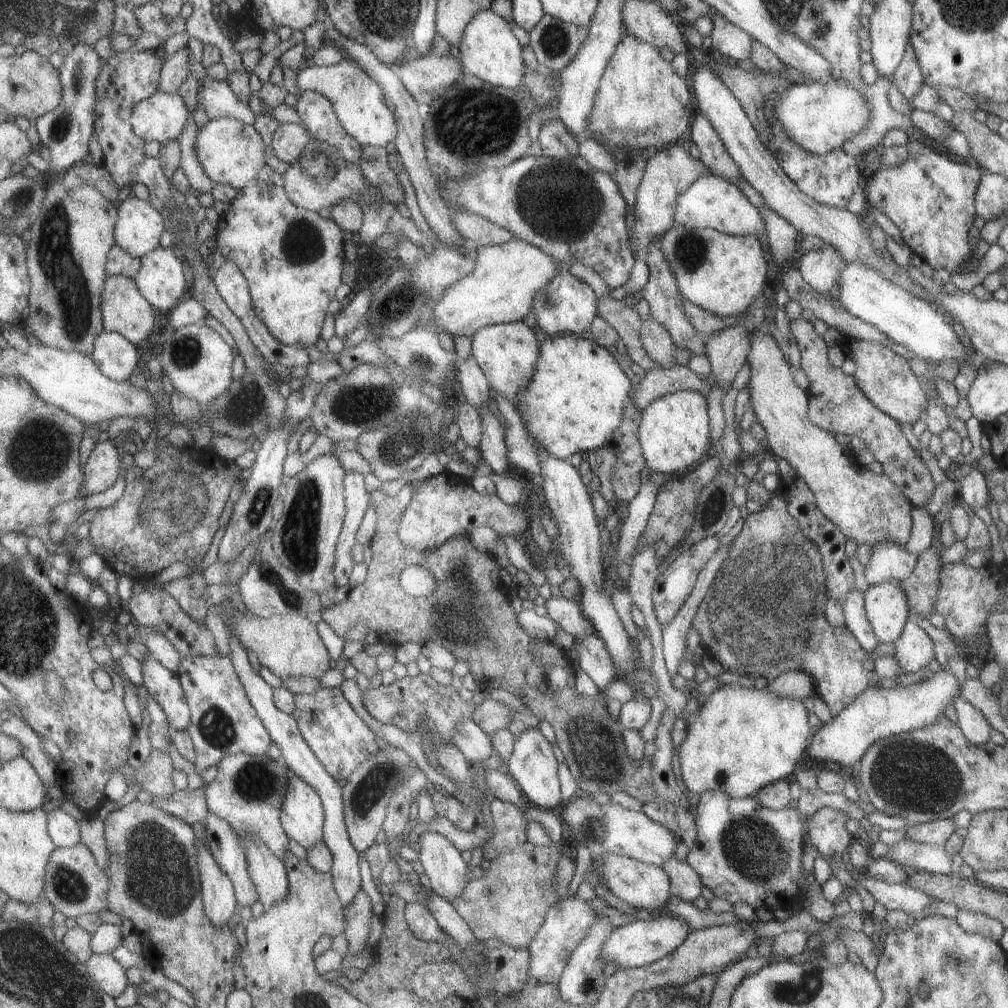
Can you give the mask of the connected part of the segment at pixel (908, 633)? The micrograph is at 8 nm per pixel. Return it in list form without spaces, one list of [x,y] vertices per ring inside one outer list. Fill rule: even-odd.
[[[907,619],[899,638],[893,642],[892,658],[901,672],[917,672],[934,658],[933,642],[924,628]]]

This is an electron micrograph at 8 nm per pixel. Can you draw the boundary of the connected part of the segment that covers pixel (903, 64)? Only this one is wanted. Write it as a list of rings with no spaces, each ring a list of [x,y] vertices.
[[[906,46],[903,58],[901,58],[891,74],[891,81],[895,84],[901,96],[907,100],[907,103],[919,92],[923,77],[917,66],[915,56],[913,56],[911,46]]]

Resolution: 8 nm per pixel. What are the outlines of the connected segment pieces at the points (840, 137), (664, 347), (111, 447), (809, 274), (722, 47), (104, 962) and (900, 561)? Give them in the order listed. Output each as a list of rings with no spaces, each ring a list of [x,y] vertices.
[[[830,81],[827,84],[791,83],[787,90],[773,94],[771,106],[773,118],[779,122],[787,138],[791,138],[791,142],[795,142],[807,154],[817,156],[839,149],[847,138],[859,134],[871,118],[871,110],[867,108],[867,102],[863,102],[859,92],[841,81]]]
[[[647,317],[640,322],[639,342],[649,360],[653,360],[659,368],[671,368],[677,365],[673,360],[673,341],[667,334],[667,329]]]
[[[108,439],[95,444],[85,463],[88,496],[111,488],[121,474],[121,449],[119,440]]]
[[[825,244],[819,250],[799,254],[795,262],[799,264],[796,271],[803,278],[803,282],[830,299],[830,290],[836,283],[835,278],[842,267],[837,250],[831,244]]]
[[[719,14],[711,16],[710,21],[713,24],[713,28],[709,32],[709,38],[711,38],[710,51],[719,52],[731,63],[746,66],[752,38],[744,30],[739,30]]]
[[[93,953],[86,965],[99,986],[113,998],[121,996],[129,985],[127,968],[112,954]]]
[[[877,542],[870,547],[868,561],[863,565],[864,583],[901,582],[913,572],[917,558],[918,552],[906,551],[893,542]]]

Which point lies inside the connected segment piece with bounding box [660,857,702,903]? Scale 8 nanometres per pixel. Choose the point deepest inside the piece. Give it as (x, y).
(684, 884)

